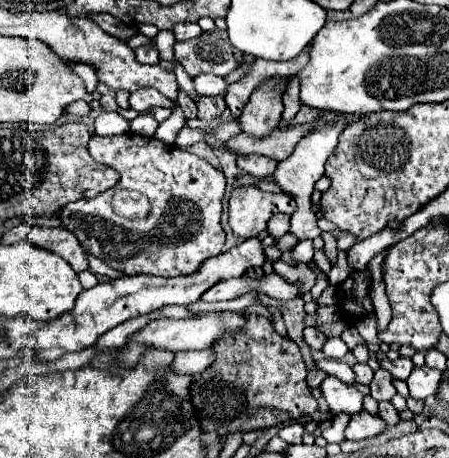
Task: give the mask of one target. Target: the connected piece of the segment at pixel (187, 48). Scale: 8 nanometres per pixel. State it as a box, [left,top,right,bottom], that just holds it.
[174,32,238,76]

